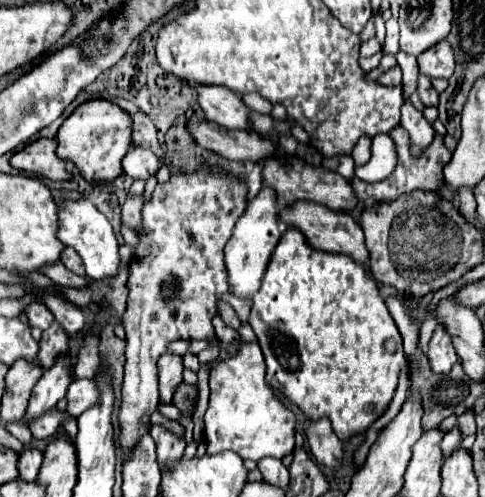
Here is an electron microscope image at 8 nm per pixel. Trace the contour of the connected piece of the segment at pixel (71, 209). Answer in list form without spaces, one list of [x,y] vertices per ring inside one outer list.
[[[62,198],[58,204],[58,240],[62,244],[72,246],[80,258],[84,260],[86,266],[86,274],[94,280],[100,278],[108,278],[108,276],[116,276],[118,272],[118,242],[116,236],[112,232],[110,222],[106,220],[106,216],[102,212],[98,212],[98,208],[88,200],[88,198],[80,198],[80,200],[72,200],[72,198]]]

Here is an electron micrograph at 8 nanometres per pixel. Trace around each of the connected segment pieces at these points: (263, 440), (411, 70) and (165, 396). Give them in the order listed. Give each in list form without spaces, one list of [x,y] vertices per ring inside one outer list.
[[[220,316],[214,318],[214,330],[220,346],[238,340],[240,348],[236,354],[218,362],[210,374],[210,406],[204,416],[204,438],[208,442],[208,454],[232,450],[240,458],[250,458],[256,462],[264,456],[284,458],[294,450],[296,418],[266,384],[266,364],[260,346],[256,342],[242,342],[240,334],[226,326]]]
[[[401,50],[397,52],[396,58],[402,70],[401,86],[403,94],[410,97],[416,92],[417,88],[417,77],[419,74],[417,58]]]
[[[164,354],[158,360],[158,378],[160,378],[160,400],[170,402],[170,390],[182,382],[184,362],[178,354]]]

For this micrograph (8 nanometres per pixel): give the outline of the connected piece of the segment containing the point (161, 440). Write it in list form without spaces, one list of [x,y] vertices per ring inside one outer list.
[[[152,426],[150,428],[150,436],[154,438],[156,446],[158,446],[158,462],[160,466],[164,464],[174,464],[176,458],[180,458],[184,454],[186,448],[186,440],[172,434],[166,426]]]

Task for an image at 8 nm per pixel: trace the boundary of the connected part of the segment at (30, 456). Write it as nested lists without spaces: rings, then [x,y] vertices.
[[[28,448],[20,454],[20,478],[34,480],[38,476],[42,464],[42,450],[38,448]]]

